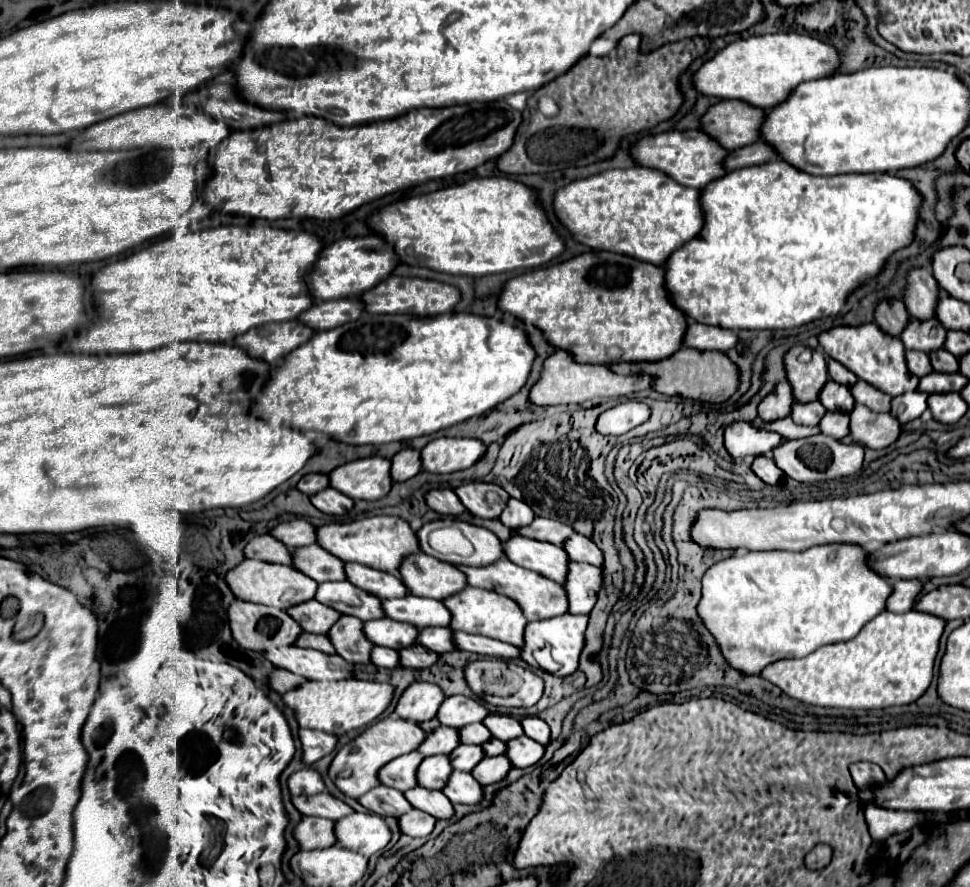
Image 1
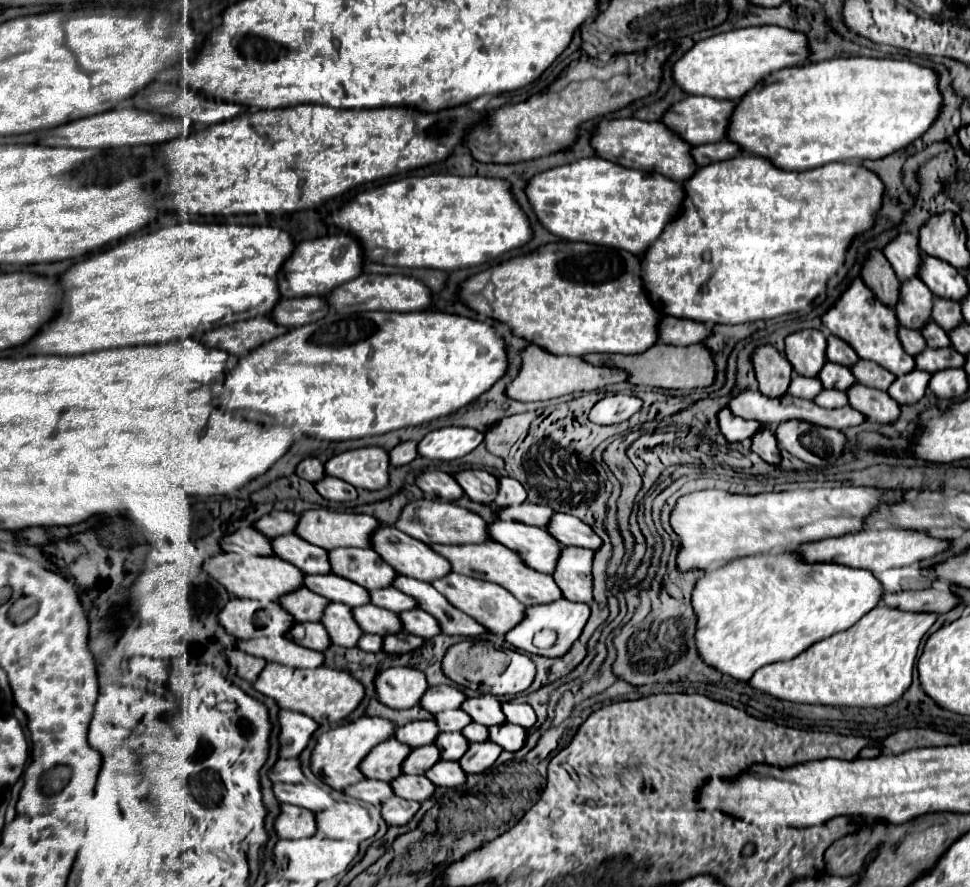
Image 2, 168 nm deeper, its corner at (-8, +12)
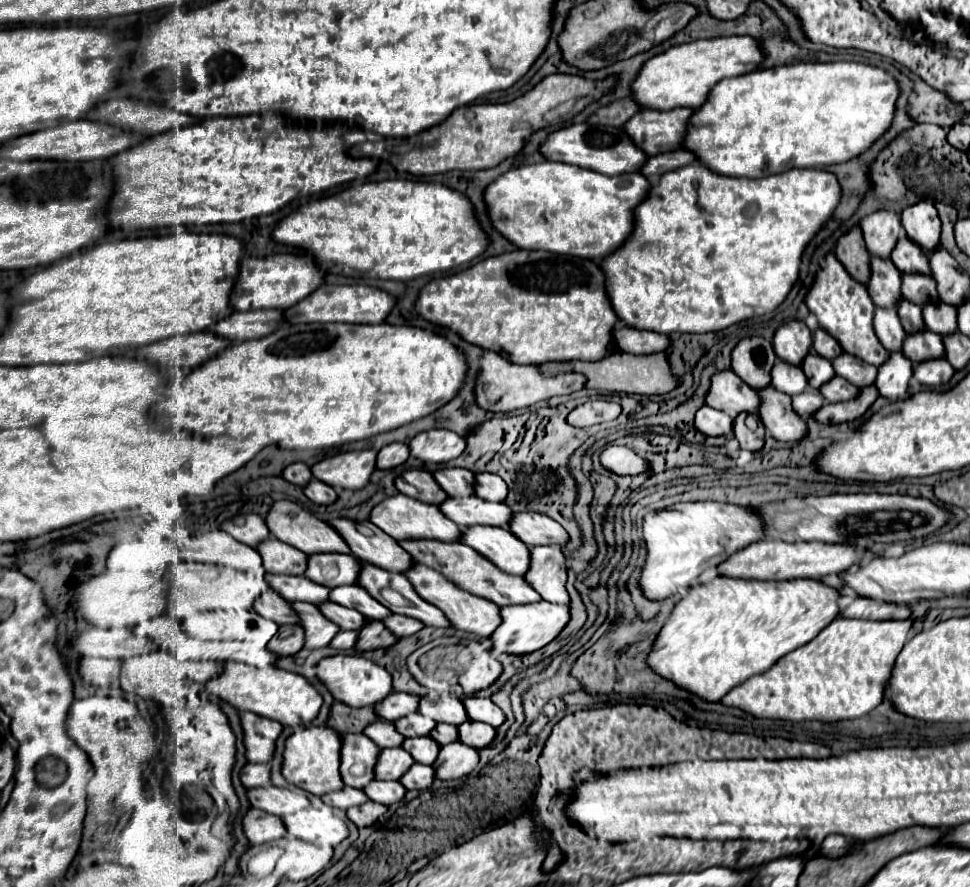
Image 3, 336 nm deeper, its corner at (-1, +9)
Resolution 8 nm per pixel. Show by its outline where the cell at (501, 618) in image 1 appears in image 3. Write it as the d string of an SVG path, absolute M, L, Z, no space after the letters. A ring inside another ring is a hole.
M413 564L407 568L407 580L413 584L415 592L425 600L431 602L433 606L439 606L439 610L443 610L443 614L447 614L447 620L451 622L451 628L455 630L463 630L475 636L491 636L491 632L495 630L495 626L499 626L501 618L499 618L499 606L495 606L489 600L477 598L469 592L459 590L455 584L451 584L449 580L445 580L441 574L437 574L435 570L423 566L423 564Z

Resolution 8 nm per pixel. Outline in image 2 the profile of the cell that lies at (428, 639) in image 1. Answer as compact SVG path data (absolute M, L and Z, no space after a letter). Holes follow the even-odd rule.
M422 609L404 611L400 615L400 621L402 621L404 631L408 631L412 635L418 635L422 639L430 639L432 635L438 635L440 633L438 621L432 615L428 615L426 611L422 611Z

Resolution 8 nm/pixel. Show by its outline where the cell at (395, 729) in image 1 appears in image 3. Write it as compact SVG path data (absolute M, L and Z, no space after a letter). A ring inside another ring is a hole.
M311 726L297 730L285 740L281 774L289 784L295 784L297 788L303 788L315 796L341 790L345 784L341 782L341 774L339 774L339 750L341 750L339 732L331 728Z

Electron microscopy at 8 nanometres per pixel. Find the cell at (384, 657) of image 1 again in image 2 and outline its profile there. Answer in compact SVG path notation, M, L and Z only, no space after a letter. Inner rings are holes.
M362 635L358 647L360 647L362 651L380 653L380 651L382 651L382 637L380 637L380 635Z

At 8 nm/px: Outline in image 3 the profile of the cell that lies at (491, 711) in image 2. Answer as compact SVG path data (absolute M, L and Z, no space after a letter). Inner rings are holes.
M441 694L435 700L435 704L429 704L427 698L421 698L419 700L419 714L429 716L435 722L447 722L447 724L453 724L453 726L459 726L465 720L469 720L461 700L457 700L453 696L447 696L447 694Z

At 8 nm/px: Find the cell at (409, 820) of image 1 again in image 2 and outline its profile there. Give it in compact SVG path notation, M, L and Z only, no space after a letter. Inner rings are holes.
M392 797L386 803L382 803L382 817L388 825L406 825L412 821L412 817L420 811L418 801L406 801Z

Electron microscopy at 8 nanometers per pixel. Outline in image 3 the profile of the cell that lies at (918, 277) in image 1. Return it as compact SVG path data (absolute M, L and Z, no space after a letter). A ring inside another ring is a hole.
M877 210L861 220L861 230L869 254L889 258L901 236L901 218L899 214L891 214L889 210Z

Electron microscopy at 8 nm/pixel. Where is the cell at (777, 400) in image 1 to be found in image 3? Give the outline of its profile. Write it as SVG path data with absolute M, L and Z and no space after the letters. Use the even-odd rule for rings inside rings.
M743 338L733 348L731 370L739 374L751 388L767 388L771 384L771 368L775 364L773 344L767 338Z

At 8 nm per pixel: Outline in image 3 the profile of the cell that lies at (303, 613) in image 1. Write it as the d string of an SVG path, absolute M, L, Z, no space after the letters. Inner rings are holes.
M265 590L255 602L253 602L253 610L257 614L263 614L267 618L271 618L273 622L281 624L297 624L297 614L291 610L291 604L287 604L287 600L279 598L279 594Z

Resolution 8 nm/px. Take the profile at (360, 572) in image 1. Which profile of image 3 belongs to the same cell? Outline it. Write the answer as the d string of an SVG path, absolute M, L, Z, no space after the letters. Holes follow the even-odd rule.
M311 554L307 556L305 576L321 586L335 588L341 584L357 584L361 562L353 554Z

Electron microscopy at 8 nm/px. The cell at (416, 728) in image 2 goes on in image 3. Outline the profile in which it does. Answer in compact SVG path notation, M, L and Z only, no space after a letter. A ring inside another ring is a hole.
M371 722L369 726L365 726L363 734L367 734L367 738L371 738L375 744L379 744L379 748L401 748L403 736L395 730L395 726L391 722Z

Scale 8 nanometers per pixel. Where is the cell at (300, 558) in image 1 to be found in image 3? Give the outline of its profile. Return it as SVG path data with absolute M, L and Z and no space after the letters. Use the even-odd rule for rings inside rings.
M267 538L255 548L263 560L263 568L271 574L293 574L299 576L307 568L307 554L297 548L291 548L275 538Z

